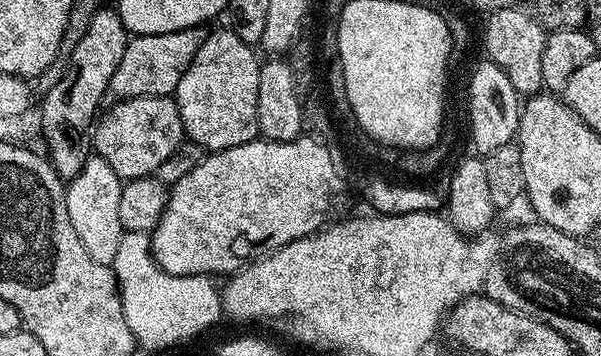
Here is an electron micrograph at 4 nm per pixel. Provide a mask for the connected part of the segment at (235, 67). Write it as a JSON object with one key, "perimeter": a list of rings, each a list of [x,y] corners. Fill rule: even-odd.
{"perimeter":[[[231,28],[210,29],[203,48],[195,52],[191,68],[183,72],[175,91],[179,116],[182,117],[184,137],[199,144],[206,152],[235,148],[258,137],[257,101],[261,62],[250,43],[239,40]]]}

